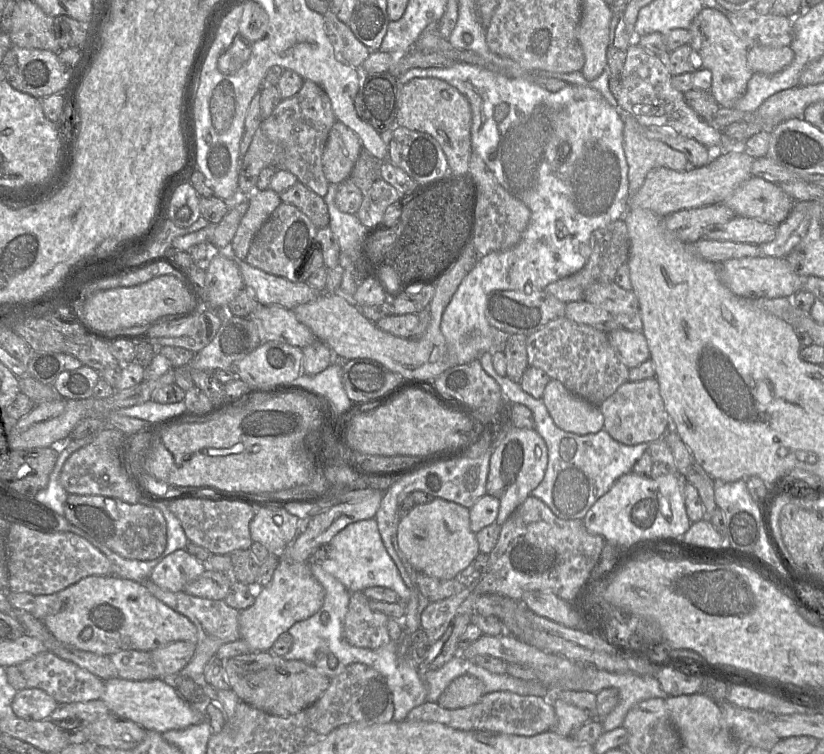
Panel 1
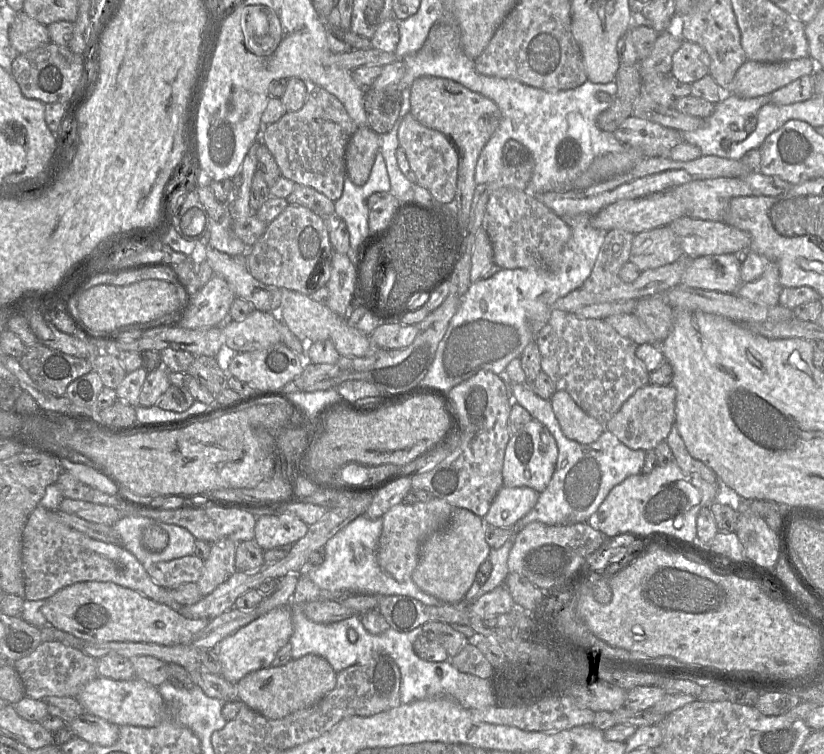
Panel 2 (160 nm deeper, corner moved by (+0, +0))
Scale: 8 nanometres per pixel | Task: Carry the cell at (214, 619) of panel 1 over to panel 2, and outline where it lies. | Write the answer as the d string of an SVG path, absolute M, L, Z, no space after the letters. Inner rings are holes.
M40 505L30 514L22 533L22 571L24 598L28 601L47 599L77 582L99 581L130 588L177 611L183 607L174 600L169 588L154 582L145 567L124 547L93 539L66 525L57 511Z

